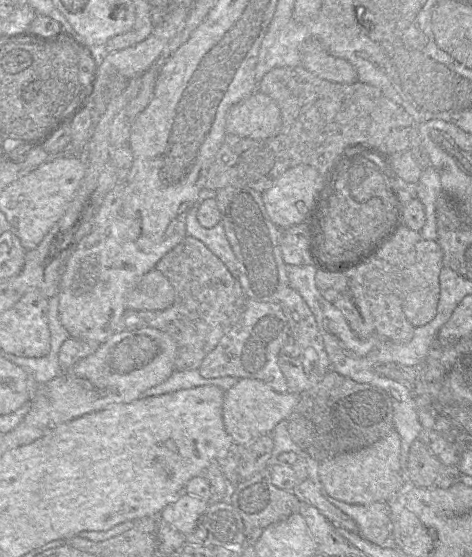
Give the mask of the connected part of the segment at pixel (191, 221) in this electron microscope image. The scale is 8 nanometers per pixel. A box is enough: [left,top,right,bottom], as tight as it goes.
[186,204,239,279]

